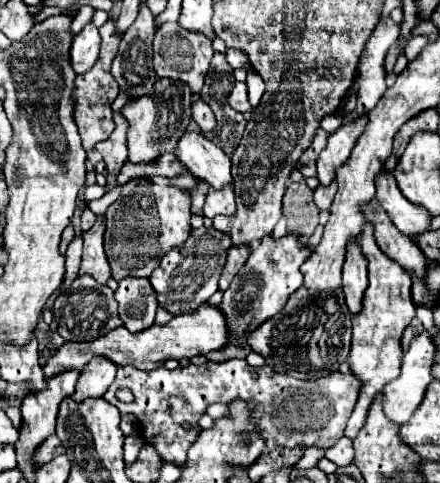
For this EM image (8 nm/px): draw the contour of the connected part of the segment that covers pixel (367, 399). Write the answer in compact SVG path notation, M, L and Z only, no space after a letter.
M364 224L362 226L362 236L360 236L360 244L362 244L362 252L368 258L368 278L370 278L370 286L366 288L364 300L362 300L362 310L358 312L358 316L352 318L352 350L350 350L350 358L348 358L348 366L350 372L354 372L354 376L362 382L362 390L358 396L358 402L354 406L354 412L348 420L348 426L344 430L344 436L354 440L358 430L364 426L366 422L366 414L370 410L370 404L374 400L374 396L378 392L382 392L382 388L398 378L400 374L400 364L402 364L402 348L400 348L400 338L402 332L406 330L406 326L412 322L412 318L416 316L416 308L412 304L412 296L410 296L410 274L406 274L406 270L402 270L402 266L398 266L398 262L390 260L376 244L374 236L372 236L372 224Z

